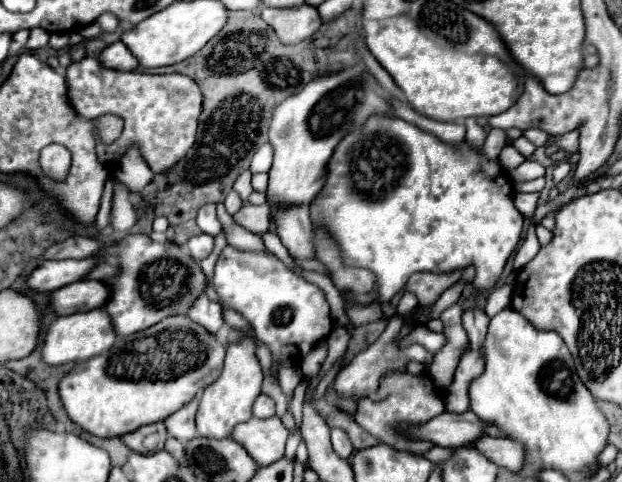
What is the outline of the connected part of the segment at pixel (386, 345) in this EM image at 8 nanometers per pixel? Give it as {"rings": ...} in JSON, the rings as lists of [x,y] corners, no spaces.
{"rings":[[[392,316],[392,318],[388,320],[388,326],[386,326],[386,330],[382,332],[382,336],[380,336],[370,348],[362,350],[346,368],[340,370],[340,374],[338,374],[338,378],[336,378],[336,384],[334,384],[334,388],[336,388],[336,392],[338,392],[340,396],[344,396],[344,398],[348,398],[348,400],[352,400],[352,402],[356,402],[358,398],[362,398],[362,396],[366,396],[366,394],[372,398],[372,394],[376,394],[374,390],[378,388],[378,380],[380,380],[386,372],[400,372],[400,370],[404,370],[408,360],[425,362],[428,366],[431,364],[432,354],[430,354],[426,348],[422,348],[422,346],[418,346],[418,344],[412,344],[412,346],[408,346],[408,348],[400,348],[400,346],[394,342],[394,338],[398,336],[398,332],[400,332],[400,316]]]}

